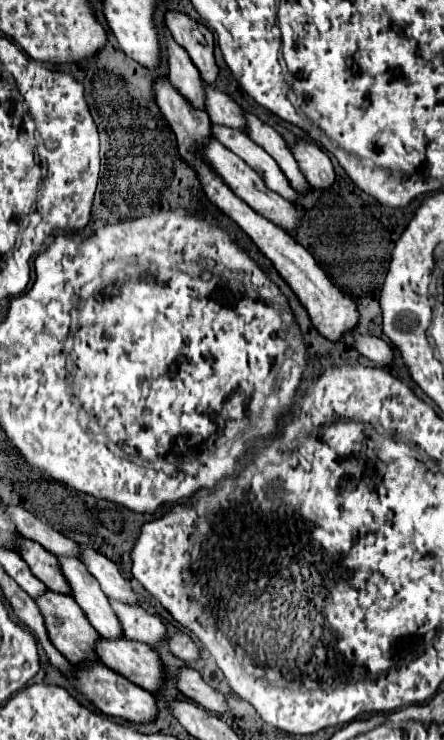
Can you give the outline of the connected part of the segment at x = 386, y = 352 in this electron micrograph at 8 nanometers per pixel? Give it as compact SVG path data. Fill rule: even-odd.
M354 333L356 335L356 347L358 347L358 351L364 355L364 357L368 357L370 361L374 361L374 363L378 363L378 365L392 365L392 361L394 361L394 351L390 349L390 345L388 343L384 343L382 339L378 339L378 337L372 337L372 335L368 335L368 337L360 337L360 333Z

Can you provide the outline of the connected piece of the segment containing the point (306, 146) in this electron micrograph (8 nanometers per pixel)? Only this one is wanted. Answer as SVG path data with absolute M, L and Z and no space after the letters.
M298 141L292 147L292 153L294 153L304 177L308 179L308 183L314 189L330 189L334 185L336 173L334 173L332 161L316 143Z

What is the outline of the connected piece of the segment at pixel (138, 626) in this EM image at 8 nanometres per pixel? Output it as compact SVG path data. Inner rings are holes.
M110 599L126 639L138 641L138 643L148 643L152 649L166 639L166 625L158 615L146 613L142 607L128 607L124 603L114 603Z

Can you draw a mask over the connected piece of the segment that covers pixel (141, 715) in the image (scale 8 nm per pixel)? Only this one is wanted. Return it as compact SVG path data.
M96 661L84 669L76 669L76 679L72 681L74 687L86 697L90 699L104 715L110 717L120 717L124 721L130 723L154 723L158 719L158 705L156 705L156 697L140 687L136 687L134 683L128 683L124 677L116 675L112 669L108 669L104 663Z

